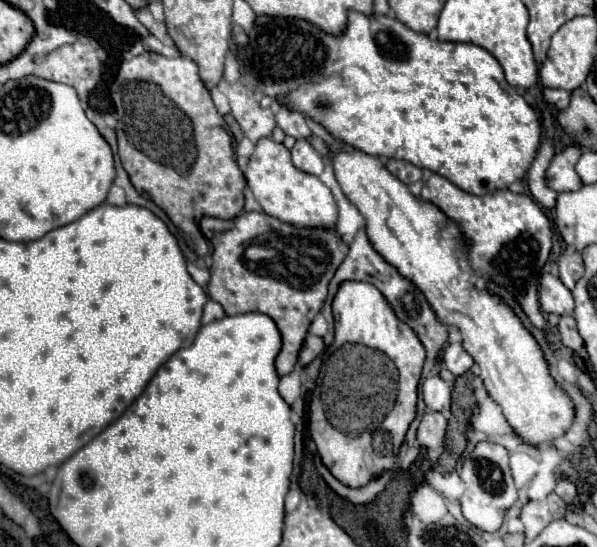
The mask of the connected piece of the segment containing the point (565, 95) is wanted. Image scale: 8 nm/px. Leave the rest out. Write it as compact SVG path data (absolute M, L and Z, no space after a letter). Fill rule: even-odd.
M544 89L544 99L546 99L546 103L564 111L564 107L568 107L568 103L570 103L570 93L564 89Z

